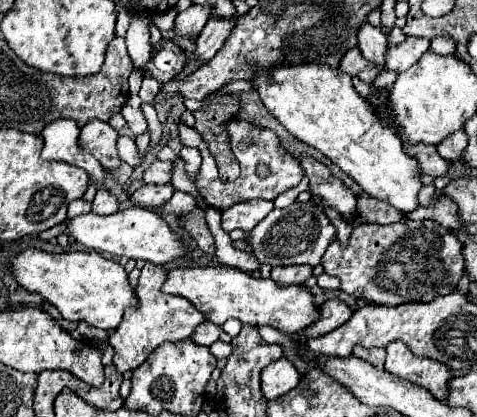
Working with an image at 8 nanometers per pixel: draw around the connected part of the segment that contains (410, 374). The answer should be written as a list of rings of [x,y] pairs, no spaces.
[[[400,340],[386,346],[386,370],[398,378],[418,384],[434,394],[438,400],[446,400],[450,392],[450,370],[432,358],[414,356]]]

